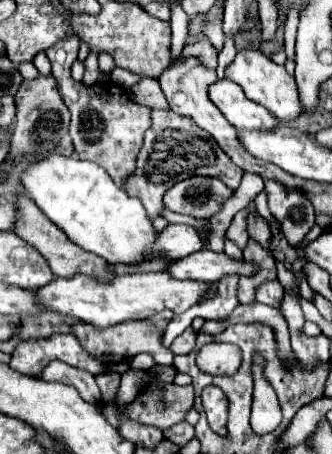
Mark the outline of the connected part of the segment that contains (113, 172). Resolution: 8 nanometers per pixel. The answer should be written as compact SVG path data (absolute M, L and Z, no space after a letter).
M68 33L64 39L54 43L46 51L52 63L52 75L58 81L60 95L72 113L70 137L74 141L74 149L80 159L98 163L108 171L108 175L114 179L118 187L124 187L126 179L136 169L136 157L144 141L144 131L150 127L150 109L134 103L130 95L112 81L96 83L92 87L74 81L70 77L70 65L78 57L78 45L80 45L78 35Z

